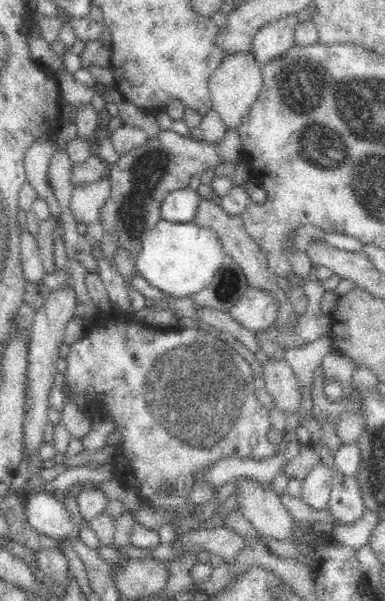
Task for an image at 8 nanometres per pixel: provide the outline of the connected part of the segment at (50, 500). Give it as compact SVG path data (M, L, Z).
M46 490L25 496L24 502L27 521L39 535L62 540L77 530L62 501Z

